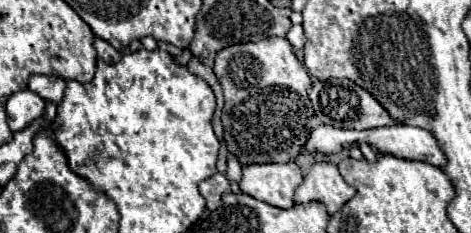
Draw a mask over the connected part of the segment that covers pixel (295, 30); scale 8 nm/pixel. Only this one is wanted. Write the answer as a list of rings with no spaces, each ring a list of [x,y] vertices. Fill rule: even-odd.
[[[292,25],[290,32],[286,34],[286,40],[288,40],[294,48],[302,48],[302,46],[304,46],[304,32],[302,32],[302,25]]]

